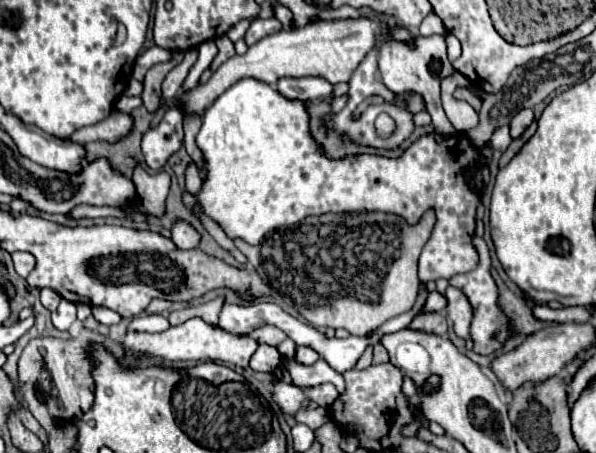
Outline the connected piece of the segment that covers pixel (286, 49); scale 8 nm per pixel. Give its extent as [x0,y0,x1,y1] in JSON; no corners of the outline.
[176,20,412,116]

